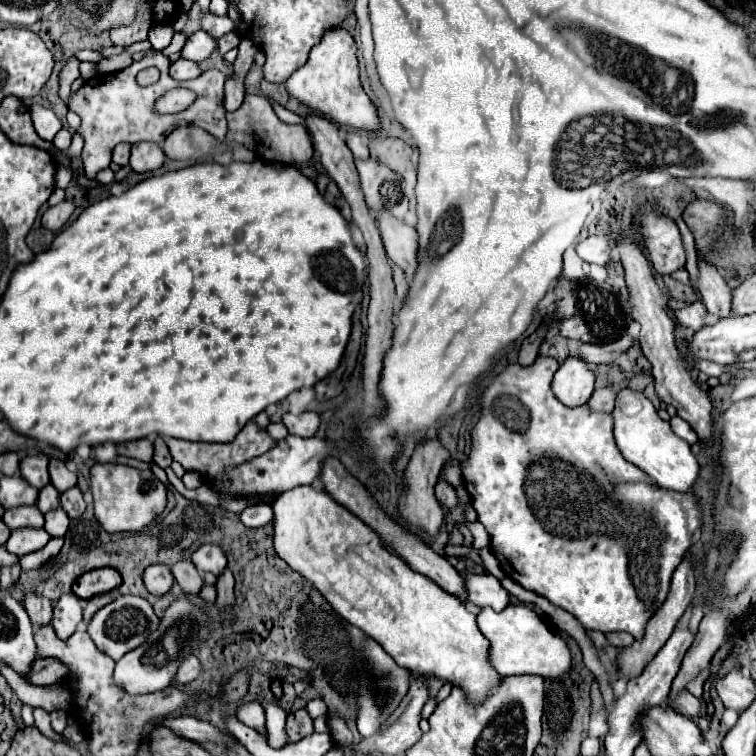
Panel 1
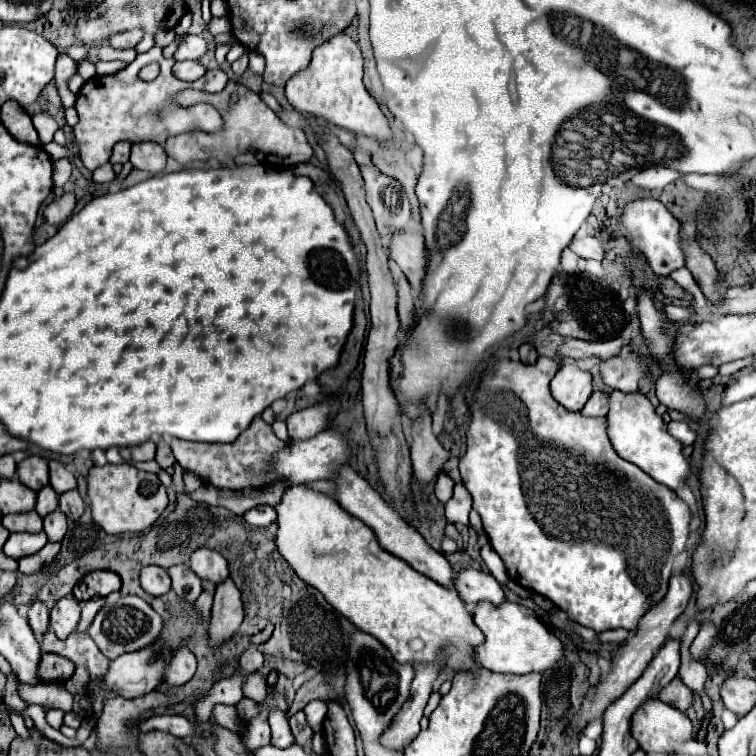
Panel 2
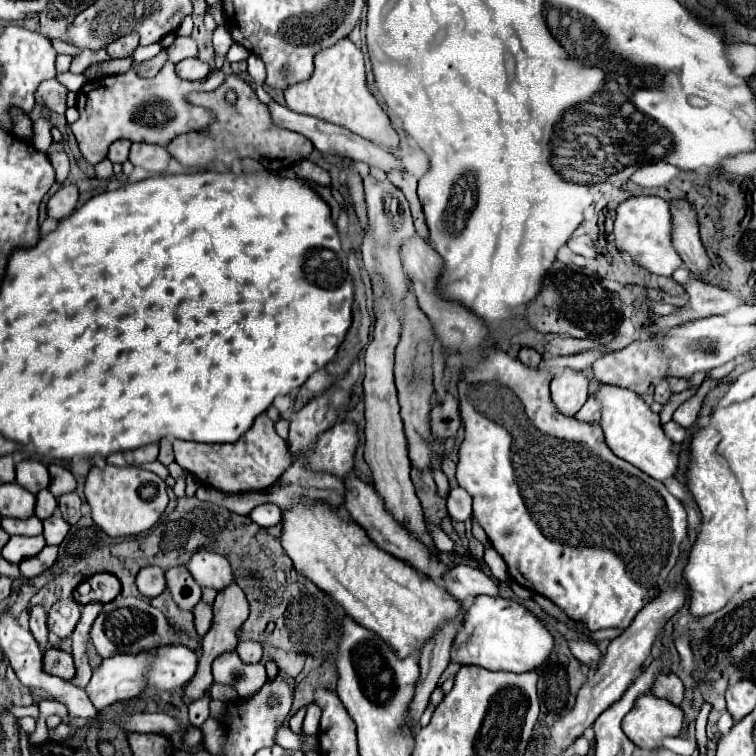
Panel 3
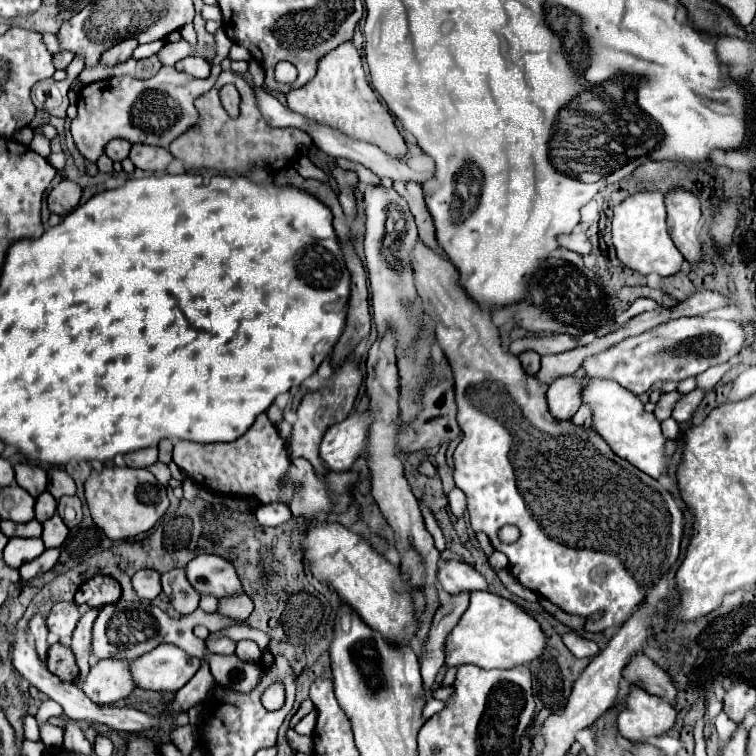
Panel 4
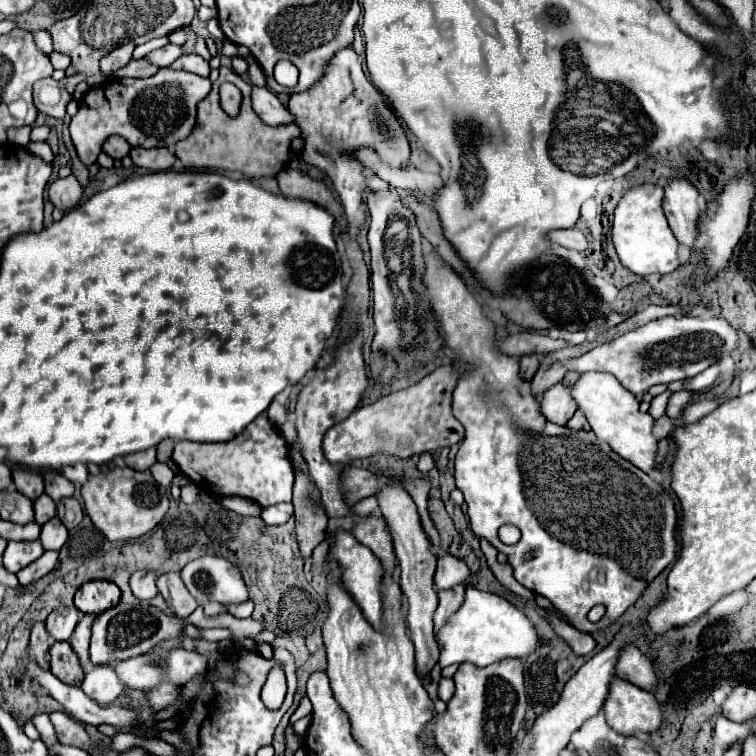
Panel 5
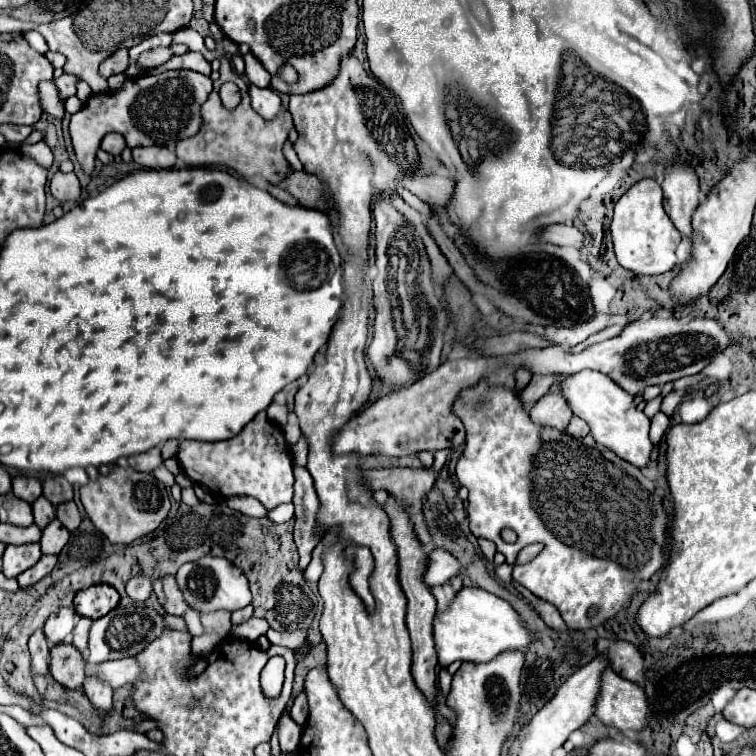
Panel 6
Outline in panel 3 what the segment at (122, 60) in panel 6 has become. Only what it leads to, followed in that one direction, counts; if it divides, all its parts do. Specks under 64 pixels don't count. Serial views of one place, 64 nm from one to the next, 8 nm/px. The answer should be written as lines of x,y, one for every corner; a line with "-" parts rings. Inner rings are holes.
128,34
108,44
106,52
110,58
128,58
136,50
136,46
138,46
138,34

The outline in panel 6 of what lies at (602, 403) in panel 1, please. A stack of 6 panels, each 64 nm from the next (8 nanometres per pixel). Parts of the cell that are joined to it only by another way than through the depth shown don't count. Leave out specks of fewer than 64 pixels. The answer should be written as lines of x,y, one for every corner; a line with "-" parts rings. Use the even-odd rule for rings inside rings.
574,416
574,418
572,418
572,422
570,422
570,424
568,424
568,428
566,428
566,434
574,436
574,438
584,438
584,436
588,434
588,424
586,424
582,418

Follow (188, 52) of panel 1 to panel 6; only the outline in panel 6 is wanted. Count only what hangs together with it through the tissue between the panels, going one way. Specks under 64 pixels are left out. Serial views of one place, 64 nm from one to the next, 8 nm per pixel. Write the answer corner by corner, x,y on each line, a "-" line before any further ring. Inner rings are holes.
154,48
154,50
142,52
136,62
138,62
140,68
150,70
150,68
156,68
156,66
164,64
168,58
172,58
172,50
170,48

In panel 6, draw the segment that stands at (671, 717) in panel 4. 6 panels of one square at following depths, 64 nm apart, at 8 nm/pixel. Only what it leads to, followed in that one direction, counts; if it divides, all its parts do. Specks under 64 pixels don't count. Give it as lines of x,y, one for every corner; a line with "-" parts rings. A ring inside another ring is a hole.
608,666
602,672
594,714
606,726
614,726
618,730
642,730
650,708
642,688
626,678
620,678

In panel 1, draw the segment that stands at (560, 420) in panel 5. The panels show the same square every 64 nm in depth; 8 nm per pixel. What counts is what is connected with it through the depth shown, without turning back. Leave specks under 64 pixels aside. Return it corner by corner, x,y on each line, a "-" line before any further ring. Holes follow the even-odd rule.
568,356
566,362
554,374
552,392
562,404
570,408
582,406
590,400
594,392
594,374
592,370
588,370
584,360

